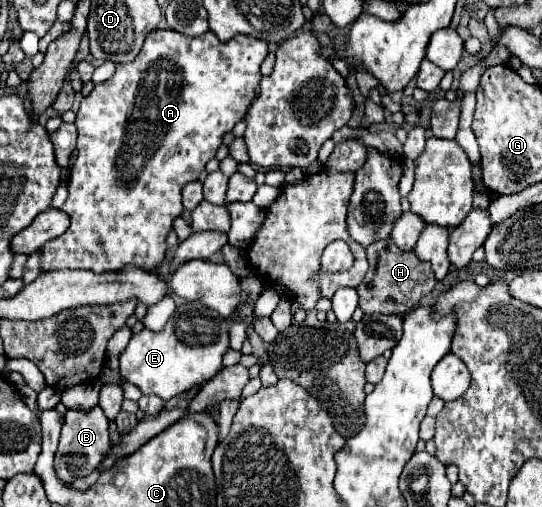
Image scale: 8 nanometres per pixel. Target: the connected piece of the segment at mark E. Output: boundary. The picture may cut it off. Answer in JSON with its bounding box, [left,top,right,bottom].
[120,297,230,401]

